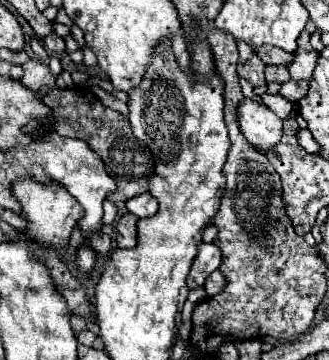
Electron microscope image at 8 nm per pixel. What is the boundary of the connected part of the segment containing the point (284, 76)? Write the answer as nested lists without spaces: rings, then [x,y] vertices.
[[[266,65],[264,75],[266,75],[266,81],[268,83],[272,83],[272,81],[286,83],[290,79],[290,73],[288,73],[288,69],[284,65]]]

